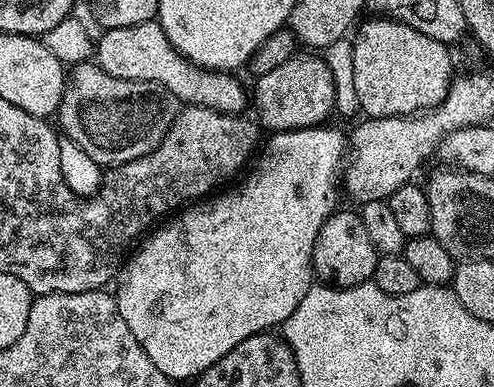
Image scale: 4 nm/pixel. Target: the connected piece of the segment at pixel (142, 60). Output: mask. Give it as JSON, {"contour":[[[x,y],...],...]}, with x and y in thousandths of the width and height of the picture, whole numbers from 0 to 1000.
{"contour":[[[314,52],[277,67],[219,72],[196,103],[196,163],[229,202],[310,207],[342,233],[372,271],[403,269],[409,279],[437,279],[441,289],[484,295],[504,269],[504,238],[492,230],[482,194],[464,186],[425,186],[387,165],[334,98],[330,72]]]}

